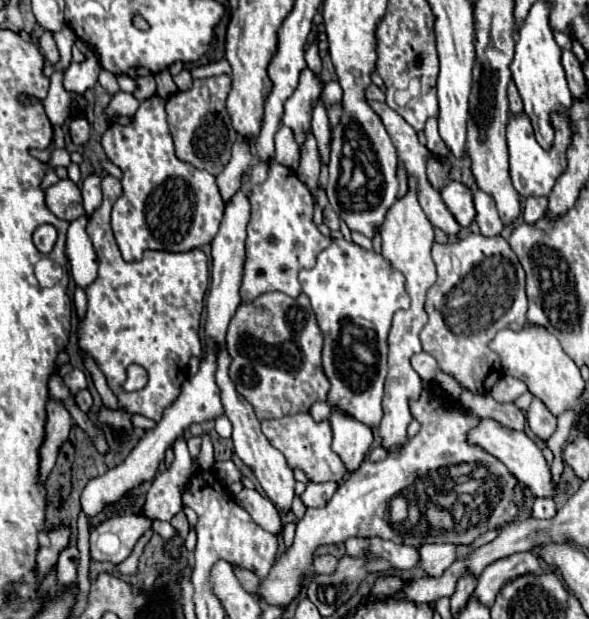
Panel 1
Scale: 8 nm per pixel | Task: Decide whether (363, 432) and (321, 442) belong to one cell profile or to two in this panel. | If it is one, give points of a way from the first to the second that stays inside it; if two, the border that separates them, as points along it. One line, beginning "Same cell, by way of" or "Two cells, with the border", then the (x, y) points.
Two cells, with the border (327, 421), (332, 427), (331, 449), (341, 458), (341, 461), (343, 461), (343, 465), (345, 465), (345, 469), (347, 469), (348, 471), (348, 474)

